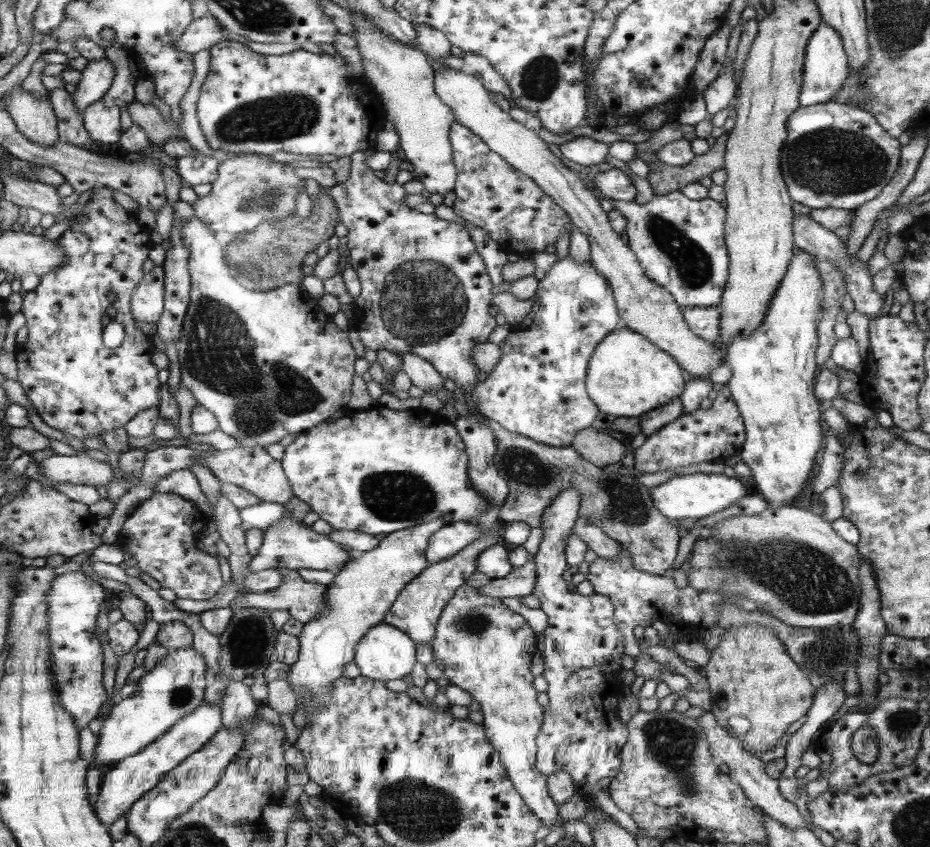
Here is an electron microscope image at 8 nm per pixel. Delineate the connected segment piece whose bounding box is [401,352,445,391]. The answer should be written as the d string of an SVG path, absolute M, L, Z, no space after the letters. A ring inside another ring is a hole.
M405 352L401 356L403 358L401 370L408 374L414 386L424 391L444 387L445 378L430 362L421 356L416 356L413 352Z

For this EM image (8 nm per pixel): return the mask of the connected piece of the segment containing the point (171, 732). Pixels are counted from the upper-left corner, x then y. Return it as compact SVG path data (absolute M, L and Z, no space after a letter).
M203 703L196 711L186 715L184 719L178 720L160 739L145 747L144 751L119 760L109 770L106 769L101 776L97 800L94 801L94 812L97 812L102 824L112 824L125 816L129 808L142 795L156 787L166 774L178 767L190 755L200 751L223 726L220 703L218 705Z

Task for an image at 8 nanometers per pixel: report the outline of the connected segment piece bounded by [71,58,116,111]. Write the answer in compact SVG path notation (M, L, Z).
M107 58L89 61L81 73L76 92L71 95L77 108L82 111L104 97L112 85L114 76L116 68Z

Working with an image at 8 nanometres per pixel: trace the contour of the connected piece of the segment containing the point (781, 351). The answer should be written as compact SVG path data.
M804 250L794 255L762 324L748 336L736 336L723 345L724 363L733 372L725 386L731 392L745 425L746 438L739 455L742 463L750 467L752 478L756 482L756 493L764 496L769 508L791 505L802 494L806 484L810 482L814 459L822 448L824 439L822 424L819 424L820 401L813 389L815 376L821 369L815 361L815 350L818 346L817 316L822 310L822 306L819 306L819 292L823 286L815 260L814 256Z

